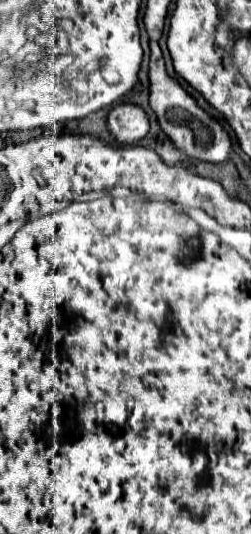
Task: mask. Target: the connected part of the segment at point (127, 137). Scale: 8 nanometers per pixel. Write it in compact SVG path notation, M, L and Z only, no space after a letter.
M119 104L107 114L107 130L119 144L133 144L149 132L149 120L139 106Z

